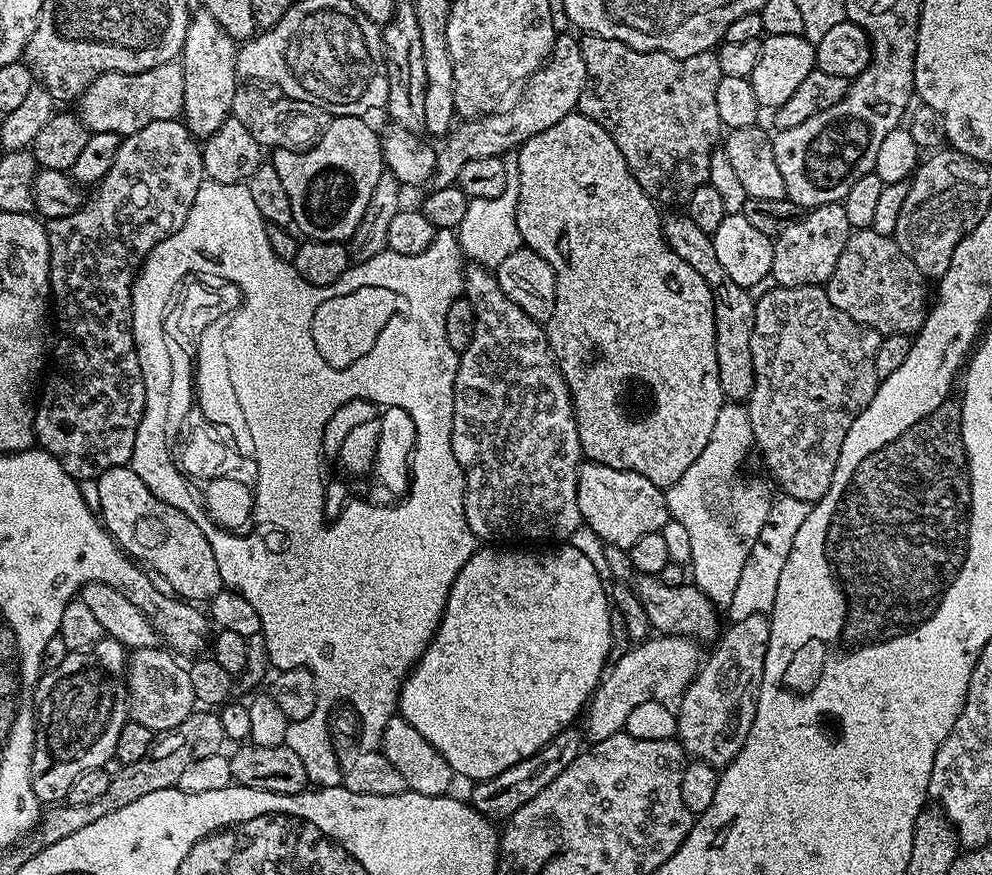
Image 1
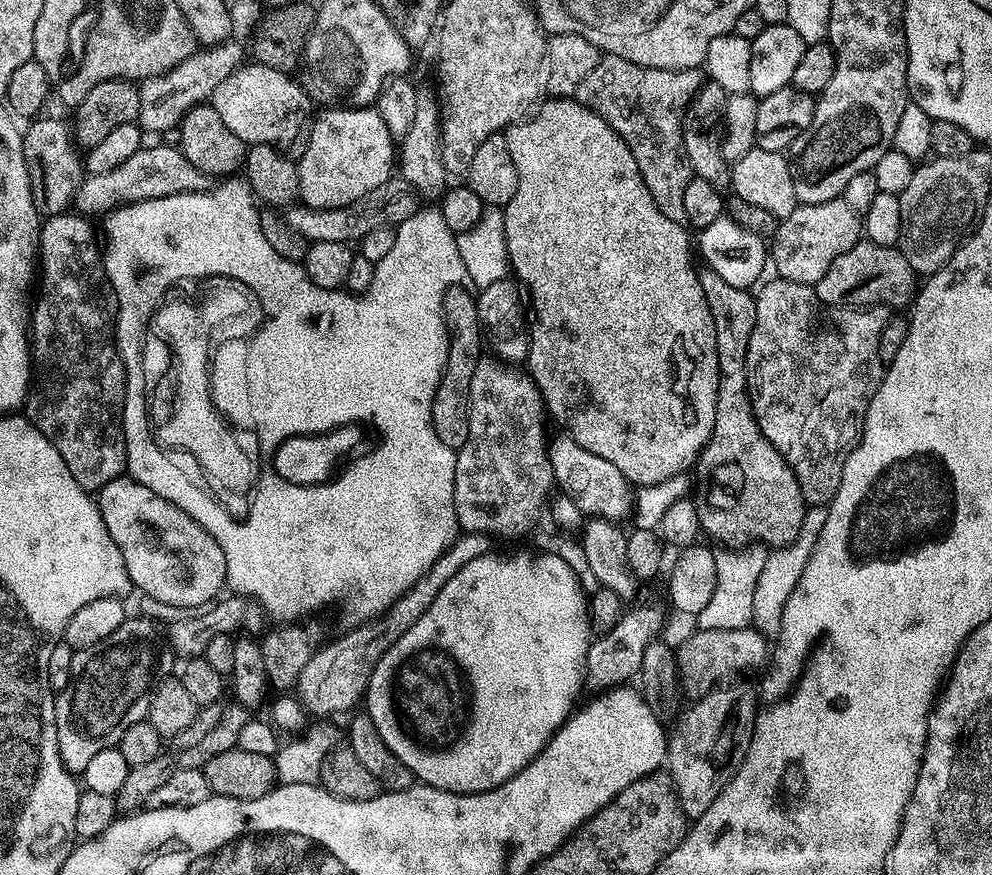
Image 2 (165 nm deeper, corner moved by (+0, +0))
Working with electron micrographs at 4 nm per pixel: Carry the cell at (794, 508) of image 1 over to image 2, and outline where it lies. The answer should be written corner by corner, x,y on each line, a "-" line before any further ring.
811,505
805,511
803,526
800,529
798,538
790,545
771,549
758,576
758,582
754,588
751,625
766,638
774,638
779,635
781,614
786,599
793,592
793,588
797,584
798,578
801,577
806,562
809,560
809,554
812,553
813,547
816,545
817,536
821,533
822,526
826,524
826,516
816,516
816,512
828,512
827,505

